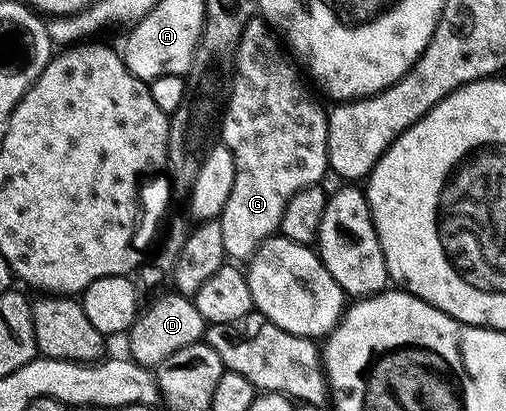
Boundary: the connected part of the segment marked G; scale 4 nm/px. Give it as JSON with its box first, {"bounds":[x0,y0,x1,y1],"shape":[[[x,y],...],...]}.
{"bounds":[219,18,330,262],"shape":[[[254,18],[247,30],[243,30],[243,38],[237,47],[235,75],[227,96],[227,107],[219,124],[219,136],[225,139],[222,140],[223,146],[231,150],[237,167],[231,198],[227,198],[227,206],[219,218],[219,223],[223,226],[225,255],[233,262],[252,260],[268,240],[280,233],[287,202],[295,198],[299,190],[316,188],[322,183],[324,176],[330,175],[327,158],[329,117],[326,109],[323,110],[317,105],[316,98],[301,81],[302,73],[298,65],[290,59],[279,40],[277,45],[276,39],[278,40],[278,37],[274,29],[261,18]]]}

